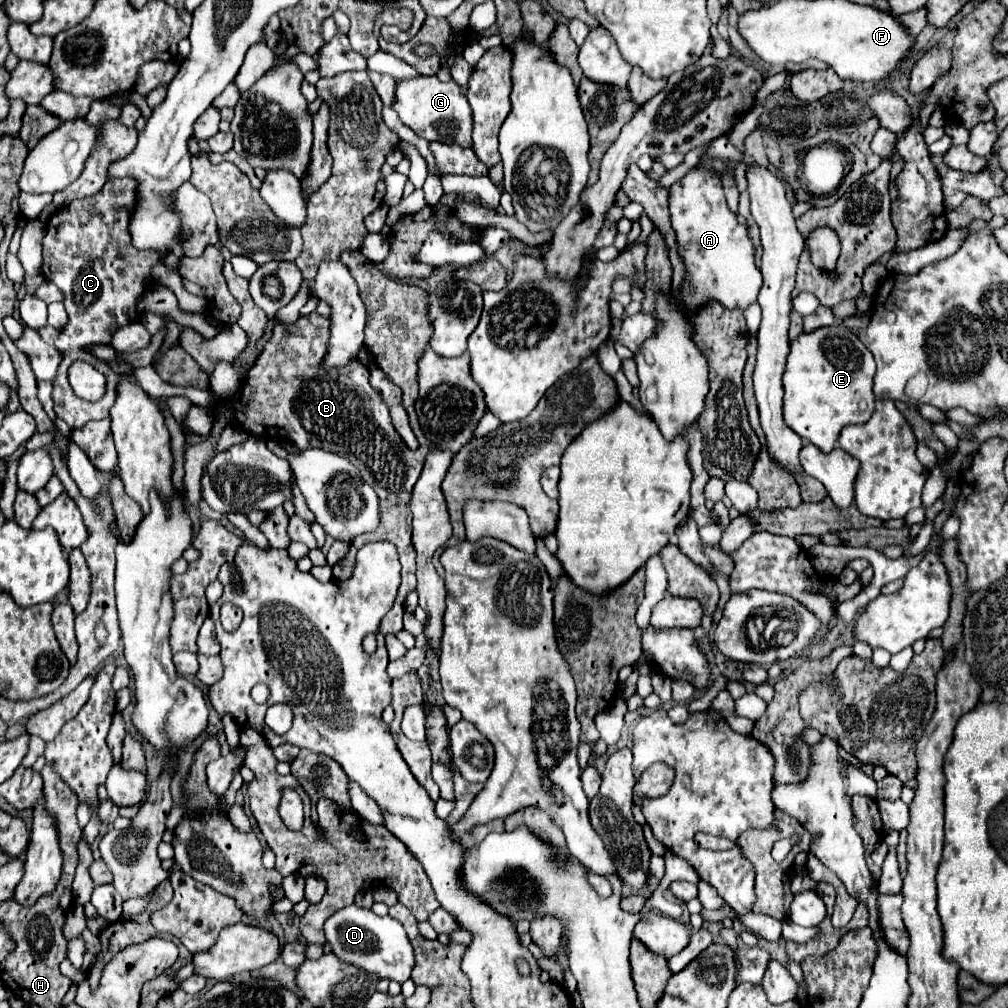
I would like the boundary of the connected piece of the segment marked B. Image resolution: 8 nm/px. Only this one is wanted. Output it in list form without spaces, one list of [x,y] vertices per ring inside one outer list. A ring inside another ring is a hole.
[[[317,312],[301,316],[295,324],[279,324],[273,320],[273,336],[265,344],[263,354],[255,360],[239,392],[231,400],[215,400],[213,412],[223,410],[231,422],[253,436],[287,436],[297,448],[317,446],[327,452],[345,456],[363,474],[365,482],[377,492],[381,504],[381,524],[369,536],[357,536],[349,554],[333,566],[333,578],[345,580],[355,566],[355,554],[361,546],[375,540],[389,540],[399,550],[403,566],[397,600],[381,622],[381,632],[397,634],[403,630],[403,602],[415,590],[415,548],[411,544],[411,510],[409,500],[419,480],[427,448],[411,450],[397,434],[389,408],[379,390],[369,384],[369,370],[357,358],[341,368],[323,368],[329,344],[329,318]]]

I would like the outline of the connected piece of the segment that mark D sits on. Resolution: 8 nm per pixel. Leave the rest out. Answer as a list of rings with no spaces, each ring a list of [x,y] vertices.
[[[353,903],[339,912],[335,912],[325,922],[327,942],[333,946],[333,952],[367,972],[377,974],[379,978],[389,978],[399,984],[409,980],[413,970],[413,948],[405,934],[405,928],[399,920],[391,916],[377,916],[373,910],[359,908]]]

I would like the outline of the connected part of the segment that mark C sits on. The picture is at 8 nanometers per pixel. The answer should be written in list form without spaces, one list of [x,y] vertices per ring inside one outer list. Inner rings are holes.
[[[117,178],[107,180],[97,196],[73,200],[71,204],[57,208],[55,214],[47,220],[45,234],[45,256],[43,256],[43,276],[53,282],[63,292],[63,304],[69,316],[67,326],[61,330],[55,340],[55,348],[61,352],[63,360],[53,378],[53,402],[57,418],[65,420],[71,428],[81,428],[89,420],[109,418],[109,410],[117,398],[117,384],[123,380],[123,374],[117,374],[109,364],[95,354],[91,354],[85,344],[109,344],[111,336],[123,324],[139,320],[137,302],[143,292],[153,284],[151,268],[161,260],[153,250],[133,248],[129,236],[129,218],[135,212],[137,204],[137,180]],[[75,360],[85,360],[93,364],[99,372],[107,376],[107,392],[99,402],[85,402],[77,398],[67,382],[67,368]]]

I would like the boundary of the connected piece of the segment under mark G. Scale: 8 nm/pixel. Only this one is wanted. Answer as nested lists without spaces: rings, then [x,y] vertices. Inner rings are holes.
[[[421,76],[415,80],[403,80],[397,84],[397,102],[393,106],[399,118],[425,140],[441,140],[451,144],[461,144],[467,148],[471,144],[471,108],[467,98],[461,94],[459,86],[451,82],[439,82],[437,76]]]

